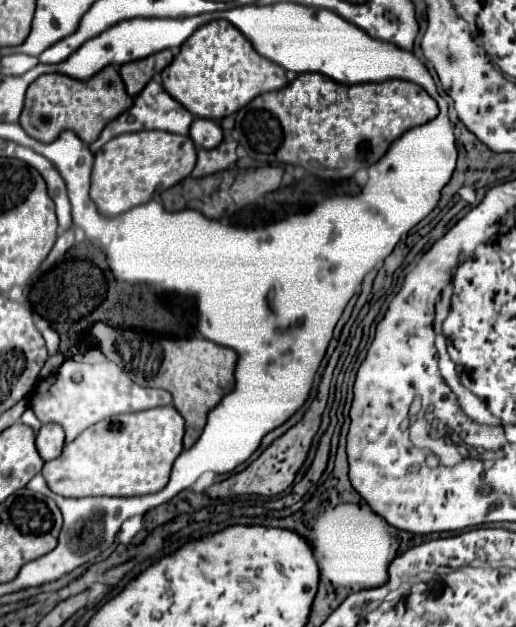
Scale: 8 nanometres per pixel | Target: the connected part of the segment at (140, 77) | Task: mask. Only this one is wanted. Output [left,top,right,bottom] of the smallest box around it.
[119,50,173,96]

